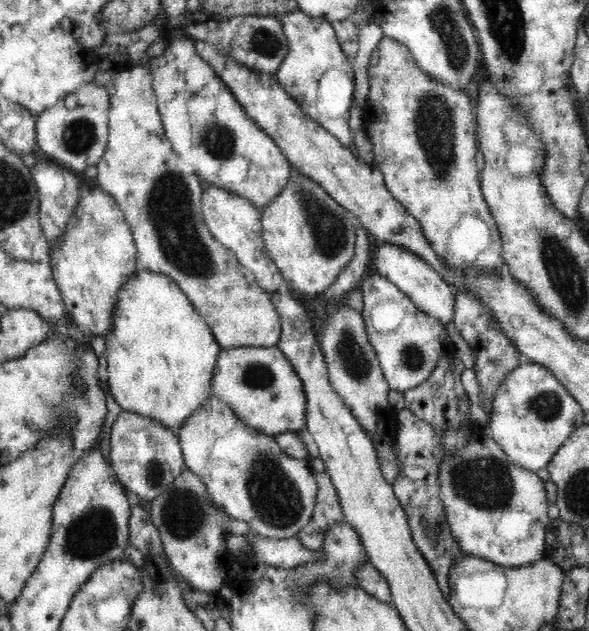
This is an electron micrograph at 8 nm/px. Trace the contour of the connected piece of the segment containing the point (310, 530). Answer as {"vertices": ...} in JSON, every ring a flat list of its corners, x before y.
{"vertices":[[308,456,312,472,317,480,317,497,315,509,306,526,296,533,302,545,310,550,320,550,326,532,342,522,343,510,341,509,338,491,328,474,326,464,322,459]]}

